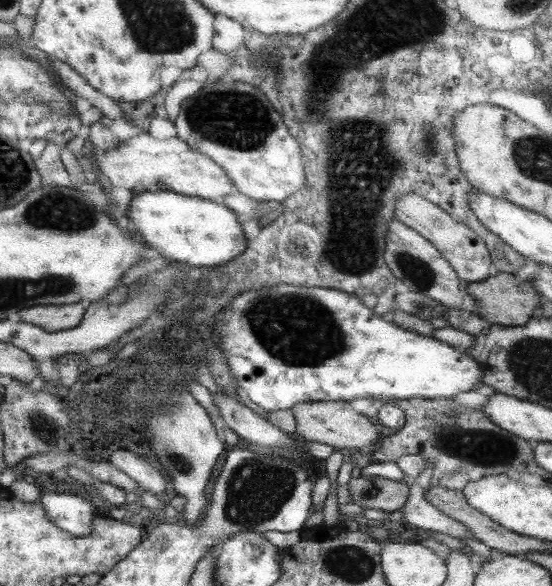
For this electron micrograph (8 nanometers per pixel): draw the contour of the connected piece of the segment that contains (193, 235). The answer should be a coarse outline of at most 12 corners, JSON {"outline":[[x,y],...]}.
{"outline":[[133,193],[130,231],[170,261],[207,269],[246,248],[224,203]]}

